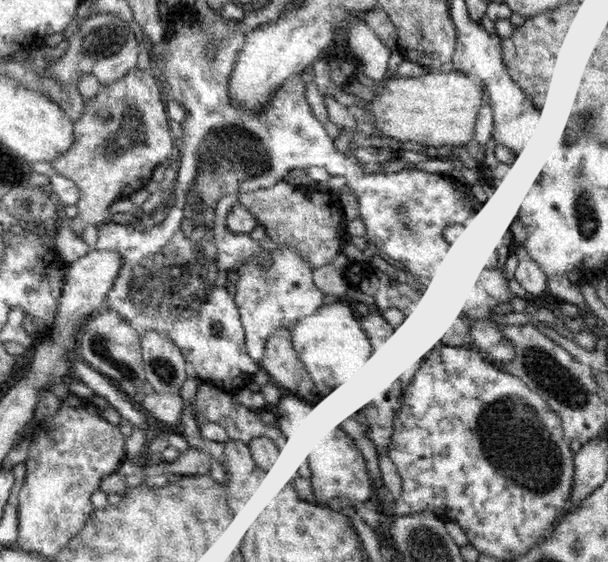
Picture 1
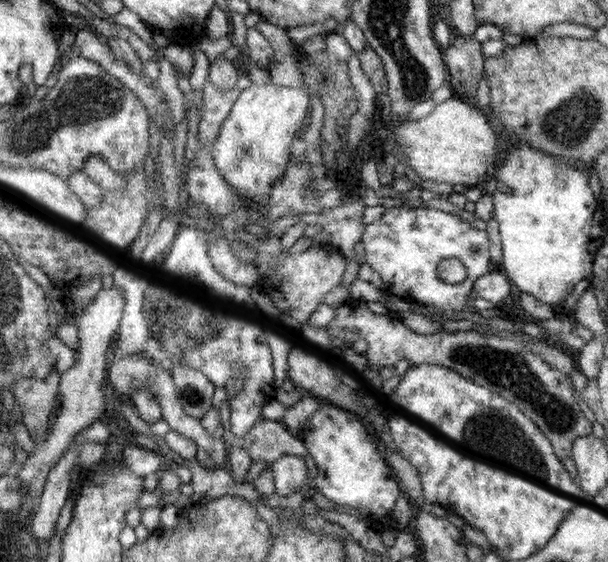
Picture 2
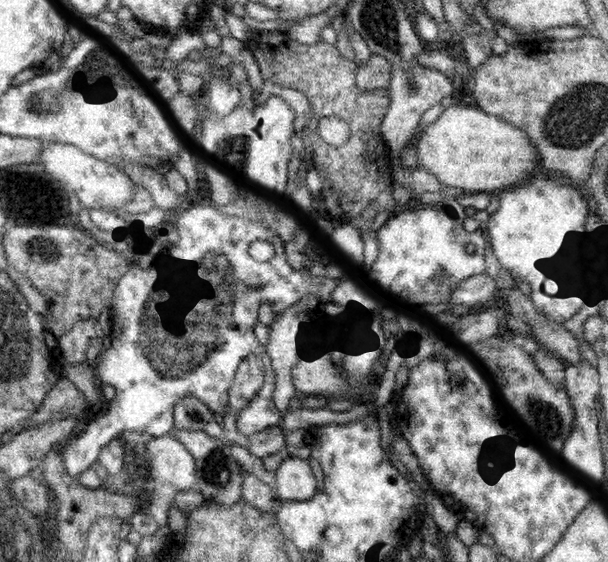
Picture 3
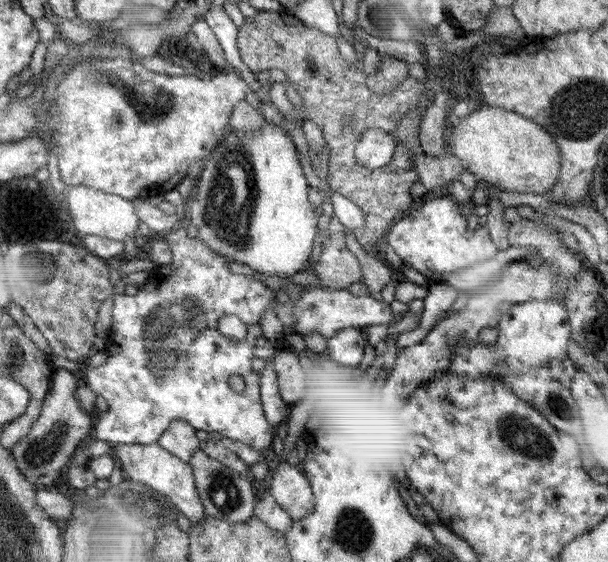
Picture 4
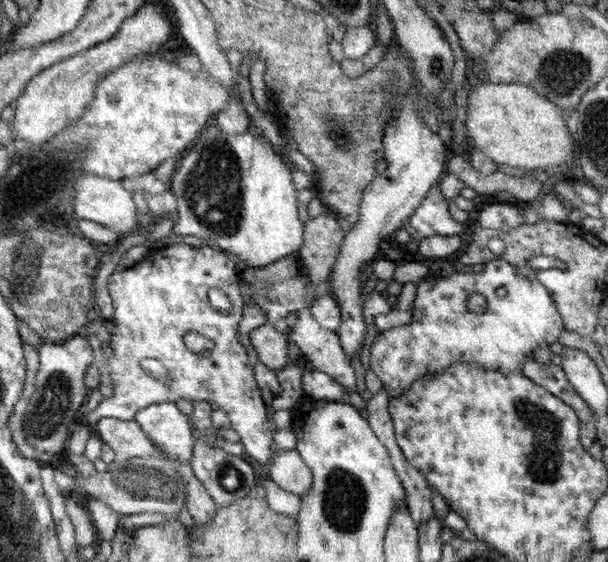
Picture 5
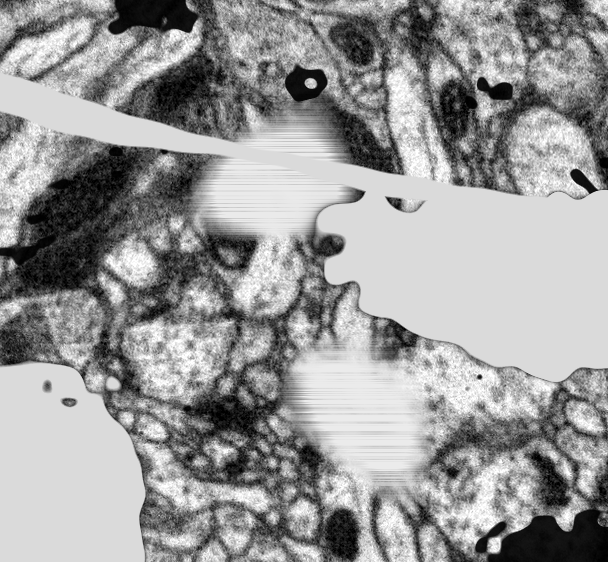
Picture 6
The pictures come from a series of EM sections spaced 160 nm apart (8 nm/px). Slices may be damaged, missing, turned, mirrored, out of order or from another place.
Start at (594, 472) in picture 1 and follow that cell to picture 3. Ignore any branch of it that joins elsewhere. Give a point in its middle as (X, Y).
(582, 452)

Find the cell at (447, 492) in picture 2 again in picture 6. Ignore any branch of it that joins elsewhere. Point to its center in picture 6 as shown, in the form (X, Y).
(513, 511)

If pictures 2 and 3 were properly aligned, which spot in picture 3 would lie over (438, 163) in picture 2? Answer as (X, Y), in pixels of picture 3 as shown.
(433, 163)

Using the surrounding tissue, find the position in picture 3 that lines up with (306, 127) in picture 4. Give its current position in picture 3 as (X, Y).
(293, 140)

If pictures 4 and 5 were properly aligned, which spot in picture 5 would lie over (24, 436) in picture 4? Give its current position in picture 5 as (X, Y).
(15, 416)

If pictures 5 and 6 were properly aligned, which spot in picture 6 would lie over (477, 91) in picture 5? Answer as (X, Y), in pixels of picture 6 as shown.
(497, 113)

